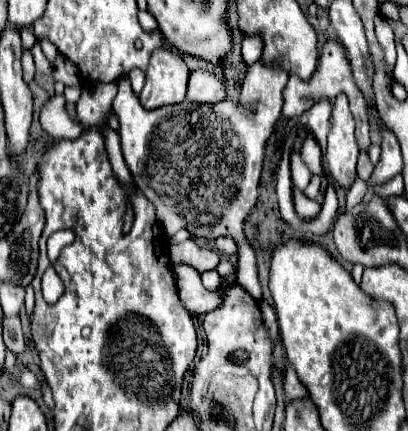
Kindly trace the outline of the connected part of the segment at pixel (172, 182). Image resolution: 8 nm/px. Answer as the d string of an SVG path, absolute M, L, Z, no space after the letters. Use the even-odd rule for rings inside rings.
M245 36L241 52L247 66L255 64L249 66L237 100L217 104L181 102L145 110L131 88L131 80L125 76L117 82L119 92L113 102L113 112L121 124L119 136L125 162L137 188L155 204L161 230L173 236L185 228L191 238L207 240L231 236L239 248L236 282L261 302L257 258L243 234L243 226L257 206L265 148L281 118L281 92L287 84L287 74L257 62L261 56L259 36ZM235 184L241 184L241 190Z

